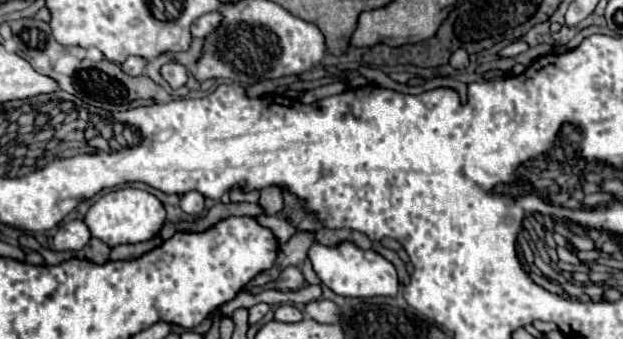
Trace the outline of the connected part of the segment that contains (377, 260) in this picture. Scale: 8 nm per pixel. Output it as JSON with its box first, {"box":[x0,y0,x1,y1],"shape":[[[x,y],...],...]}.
{"box":[311,241,399,297],"shape":[[[343,241],[335,247],[317,243],[311,247],[311,263],[315,273],[323,281],[323,285],[327,285],[337,295],[345,295],[345,297],[375,297],[375,295],[395,297],[397,295],[399,281],[397,281],[395,267],[373,249],[363,251],[351,241]]]}

